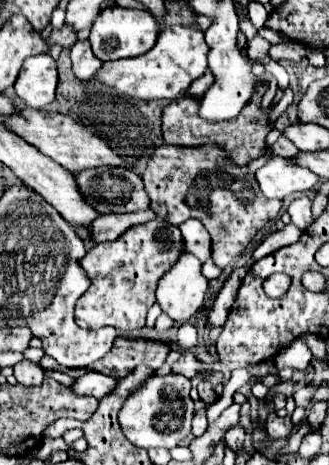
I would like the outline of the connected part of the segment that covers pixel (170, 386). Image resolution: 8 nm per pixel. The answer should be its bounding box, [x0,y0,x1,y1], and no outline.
[118,375,194,449]

